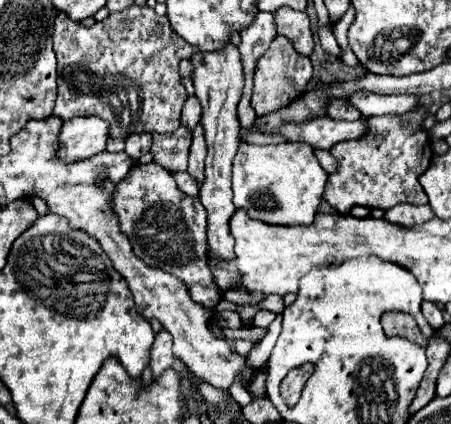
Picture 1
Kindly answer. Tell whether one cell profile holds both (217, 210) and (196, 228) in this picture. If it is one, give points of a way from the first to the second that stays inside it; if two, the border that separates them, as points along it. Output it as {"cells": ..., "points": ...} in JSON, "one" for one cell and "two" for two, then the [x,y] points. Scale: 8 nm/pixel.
{"cells":"two","points":[[198,197],[207,210],[209,267],[218,290],[222,294]]}

